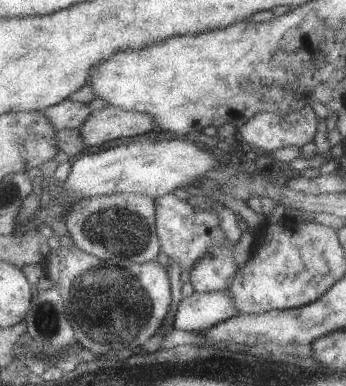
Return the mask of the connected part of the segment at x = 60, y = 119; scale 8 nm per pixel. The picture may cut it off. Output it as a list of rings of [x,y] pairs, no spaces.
[[[68,99],[62,104],[47,108],[44,112],[52,120],[52,124],[56,124],[56,128],[61,131],[83,129],[96,110],[92,110],[92,106],[89,106],[88,102]]]

